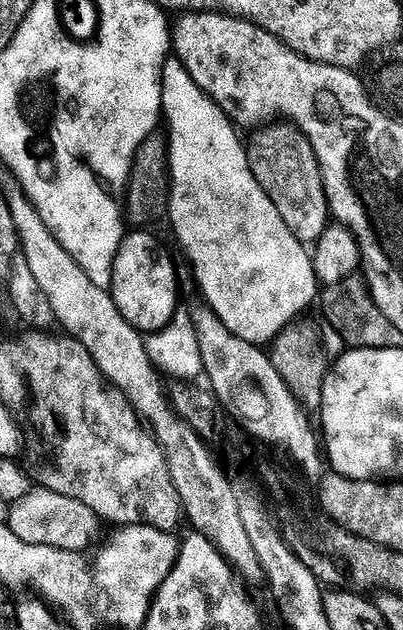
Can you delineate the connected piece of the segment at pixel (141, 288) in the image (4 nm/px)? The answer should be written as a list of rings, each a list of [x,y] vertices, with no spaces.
[[[135,230],[124,235],[121,246],[117,250],[117,258],[113,262],[113,278],[111,279],[111,300],[117,306],[119,316],[131,324],[132,329],[140,334],[160,332],[180,311],[179,304],[179,276],[175,273],[175,264],[167,253],[167,248],[155,236],[150,236],[150,231]]]

